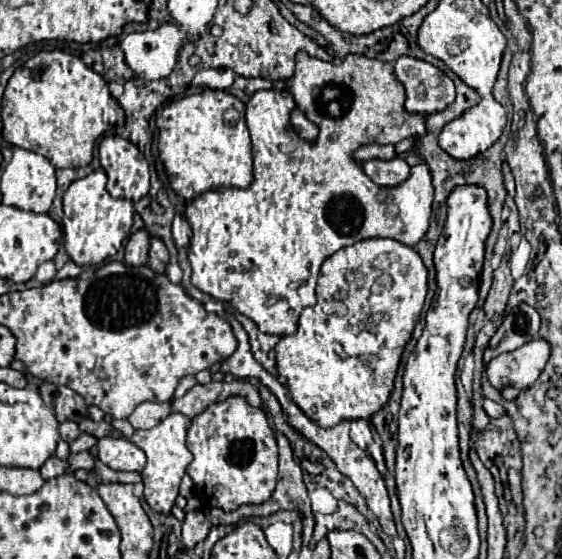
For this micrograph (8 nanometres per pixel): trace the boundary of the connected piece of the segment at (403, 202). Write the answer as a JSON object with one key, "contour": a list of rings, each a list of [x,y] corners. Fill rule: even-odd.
{"contour":[[[304,51],[297,53],[295,62],[291,94],[286,90],[257,91],[246,104],[245,123],[253,147],[251,187],[207,191],[191,201],[185,211],[185,219],[193,229],[189,243],[193,285],[219,301],[229,301],[239,313],[253,319],[257,327],[269,335],[291,335],[297,329],[301,311],[309,303],[317,303],[315,283],[323,261],[341,247],[349,247],[369,237],[389,237],[399,243],[417,245],[429,229],[434,195],[427,163],[423,163],[417,153],[407,151],[415,149],[413,139],[427,135],[427,127],[423,127],[423,119],[427,117],[405,111],[405,89],[397,81],[392,63],[349,54],[339,67],[330,67],[330,63],[315,59]],[[295,102],[313,123],[317,123],[319,115],[327,115],[323,125],[317,125],[319,135],[315,141],[299,143],[301,137],[293,133],[290,116]],[[395,149],[403,151],[399,157],[411,167],[410,176],[397,187],[379,187],[363,173],[357,161],[395,159]]]}

